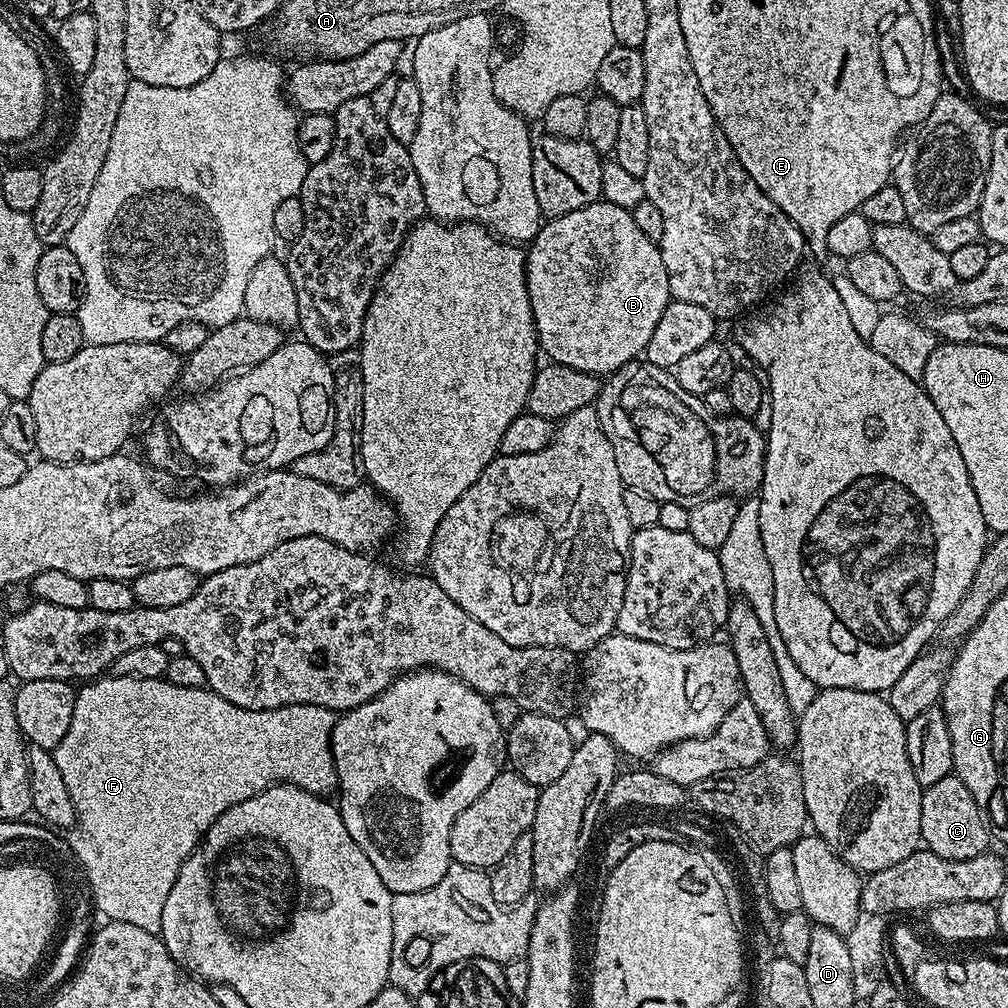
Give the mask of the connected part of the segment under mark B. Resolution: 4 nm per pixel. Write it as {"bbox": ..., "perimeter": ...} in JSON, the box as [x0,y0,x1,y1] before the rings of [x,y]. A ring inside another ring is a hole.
{"bbox":[524,198,670,378],"perimeter":[[[603,198],[596,200],[590,206],[582,206],[582,210],[570,210],[570,214],[551,217],[541,227],[538,235],[527,245],[524,265],[526,266],[526,282],[530,294],[530,310],[534,314],[539,351],[543,355],[545,352],[548,355],[547,359],[553,364],[570,366],[579,372],[589,372],[592,376],[604,378],[633,363],[650,342],[650,334],[654,334],[654,326],[658,326],[658,318],[662,318],[662,310],[666,310],[670,299],[666,262],[662,262],[659,243],[646,238],[646,234],[642,234],[642,230],[638,230],[629,209],[614,206]]]}

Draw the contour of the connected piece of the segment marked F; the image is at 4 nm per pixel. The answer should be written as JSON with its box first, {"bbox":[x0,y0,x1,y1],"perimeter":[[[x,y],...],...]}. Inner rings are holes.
{"bbox":[51,674,337,933],"perimeter":[[[108,674],[85,683],[76,694],[74,718],[70,718],[70,730],[66,730],[66,738],[62,738],[62,742],[58,742],[58,746],[51,749],[51,753],[58,771],[62,774],[62,779],[66,782],[66,790],[70,790],[72,808],[76,811],[75,823],[78,828],[80,824],[80,832],[84,835],[84,840],[71,841],[71,849],[79,866],[81,864],[85,874],[88,875],[87,887],[90,889],[91,903],[95,911],[97,913],[100,911],[108,920],[130,922],[130,926],[159,933],[162,926],[162,906],[166,906],[166,894],[170,894],[170,886],[174,886],[174,878],[178,878],[178,870],[182,870],[182,862],[190,858],[190,854],[198,847],[206,830],[210,830],[212,823],[223,812],[230,810],[230,806],[238,806],[238,802],[254,798],[254,794],[258,794],[271,784],[292,784],[296,788],[317,794],[328,794],[331,788],[333,791],[337,787],[336,768],[332,764],[332,728],[337,719],[337,713],[331,708],[313,704],[295,704],[274,710],[246,710],[234,706],[234,702],[226,702],[226,698],[222,698],[207,686],[198,690],[186,690],[182,686],[174,686],[163,678],[143,680],[137,676]]]}

